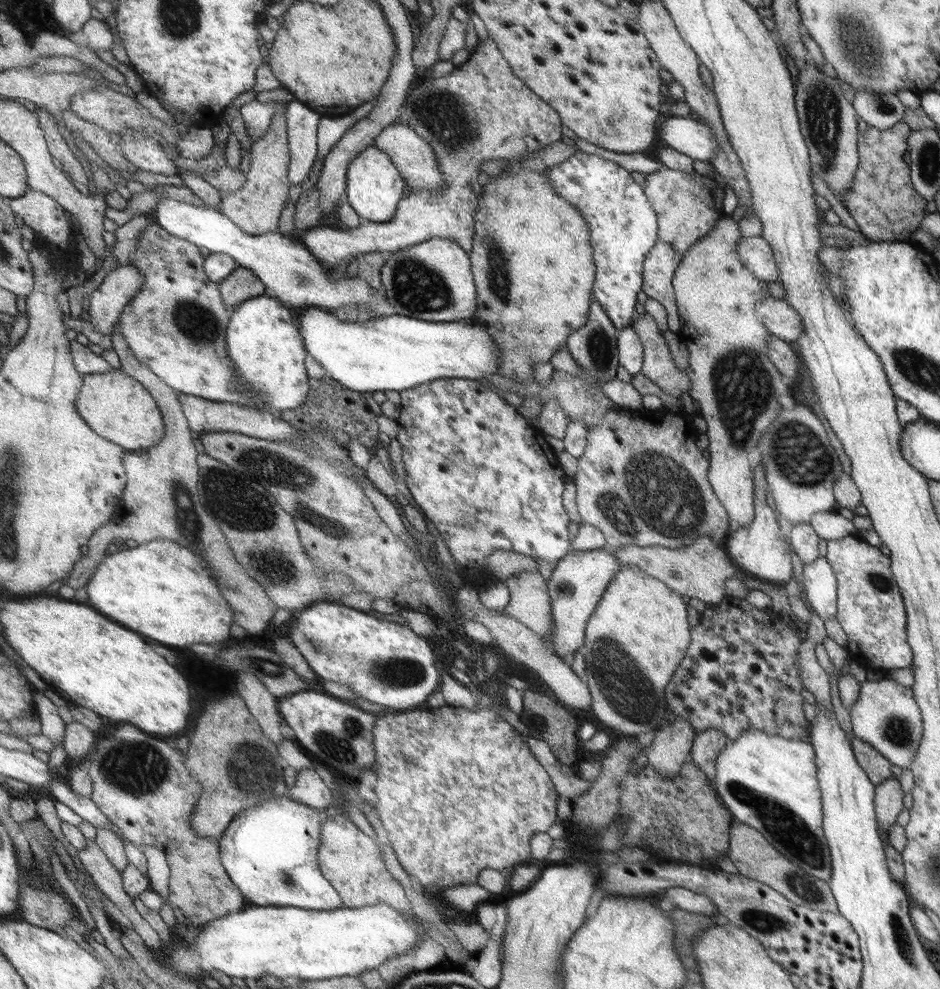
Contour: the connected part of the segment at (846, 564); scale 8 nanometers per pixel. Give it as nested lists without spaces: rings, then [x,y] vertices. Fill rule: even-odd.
[[[846,536],[838,540],[827,541],[827,561],[837,578],[837,620],[847,637],[847,652],[850,660],[861,664],[865,669],[900,670],[913,666],[913,650],[908,642],[904,597],[893,576],[893,561],[888,560],[878,548],[870,543],[860,542],[860,538]]]

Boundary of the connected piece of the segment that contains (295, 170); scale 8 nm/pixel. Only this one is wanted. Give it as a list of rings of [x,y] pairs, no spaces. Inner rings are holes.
[[[292,99],[287,104],[286,124],[289,125],[289,180],[300,184],[307,180],[316,159],[317,132],[321,116],[304,103]]]

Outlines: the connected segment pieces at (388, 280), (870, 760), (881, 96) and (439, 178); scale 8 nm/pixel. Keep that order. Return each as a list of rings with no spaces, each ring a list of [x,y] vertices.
[[[450,237],[426,239],[423,243],[385,256],[381,282],[396,314],[434,322],[456,322],[476,314],[478,296],[472,261]]]
[[[854,736],[851,744],[853,745],[854,756],[857,757],[858,764],[865,769],[874,784],[882,784],[888,778],[893,778],[892,763],[886,760],[882,753],[872,748],[868,742],[860,740],[858,736]]]
[[[856,91],[853,93],[854,108],[868,127],[890,129],[902,121],[905,106],[895,93]]]
[[[397,121],[386,126],[382,133],[375,138],[374,143],[382,152],[386,152],[397,169],[401,170],[401,175],[405,176],[412,190],[430,189],[430,191],[440,191],[440,187],[444,187],[446,178],[442,176],[441,170],[438,169],[433,146],[406,123]]]

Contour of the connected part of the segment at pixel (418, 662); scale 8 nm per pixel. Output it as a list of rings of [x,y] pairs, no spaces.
[[[319,601],[300,611],[286,636],[324,681],[346,684],[356,696],[389,706],[395,712],[424,704],[440,682],[430,644],[410,627],[378,619],[339,602]]]

